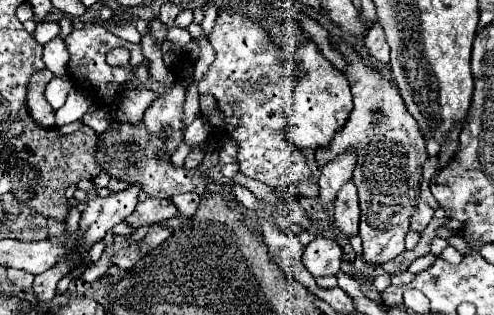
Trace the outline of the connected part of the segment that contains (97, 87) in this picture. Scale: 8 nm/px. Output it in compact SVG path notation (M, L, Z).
M87 23L83 29L73 29L67 37L65 37L65 45L67 45L67 51L69 51L69 77L75 81L75 83L81 83L85 91L89 91L95 99L111 99L119 93L119 85L123 85L131 75L125 67L111 67L105 63L105 55L115 49L115 47L125 47L129 49L131 53L131 65L137 65L141 63L145 57L141 53L141 47L139 45L133 45L133 43L127 43L123 39L119 39L117 35L109 33L103 25L99 23Z

